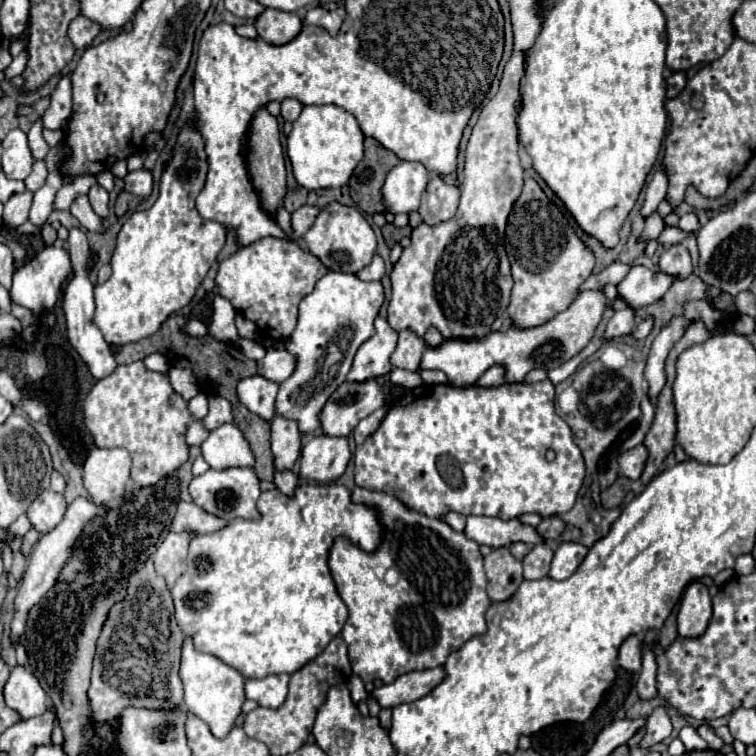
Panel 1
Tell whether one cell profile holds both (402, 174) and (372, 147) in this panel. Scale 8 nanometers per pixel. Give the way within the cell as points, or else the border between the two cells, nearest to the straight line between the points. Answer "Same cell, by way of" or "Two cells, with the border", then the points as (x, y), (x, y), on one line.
Two cells, with the border (386, 211), (386, 205), (381, 193), (382, 186), (390, 170), (401, 161)

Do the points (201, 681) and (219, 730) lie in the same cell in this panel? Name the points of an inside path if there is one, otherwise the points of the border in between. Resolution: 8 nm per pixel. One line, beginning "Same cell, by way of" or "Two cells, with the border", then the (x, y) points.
Same cell, by way of (219, 706)

